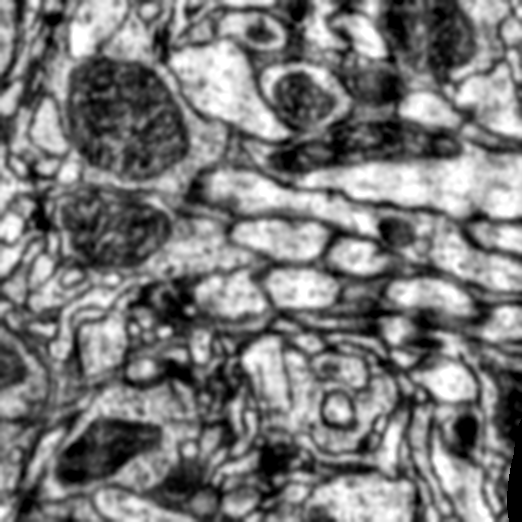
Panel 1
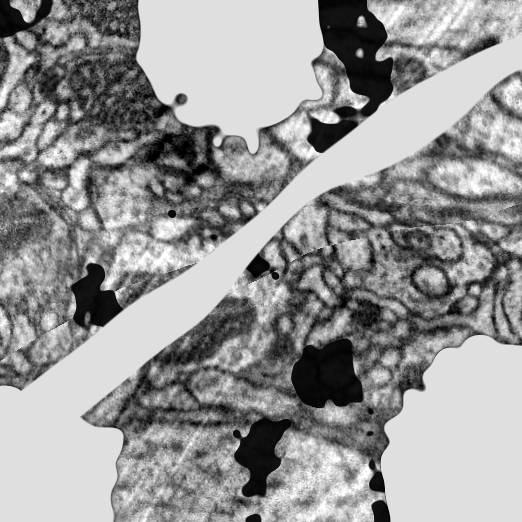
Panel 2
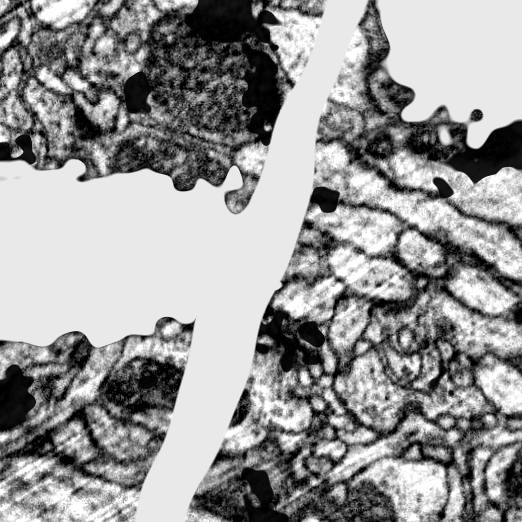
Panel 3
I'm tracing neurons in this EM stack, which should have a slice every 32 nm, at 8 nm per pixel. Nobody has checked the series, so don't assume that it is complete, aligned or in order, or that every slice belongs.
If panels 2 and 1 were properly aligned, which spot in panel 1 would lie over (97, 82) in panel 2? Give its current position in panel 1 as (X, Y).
(86, 218)

